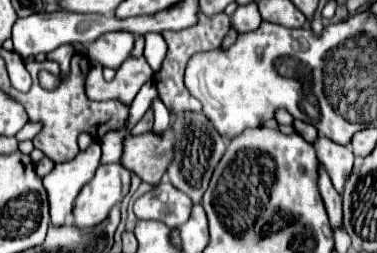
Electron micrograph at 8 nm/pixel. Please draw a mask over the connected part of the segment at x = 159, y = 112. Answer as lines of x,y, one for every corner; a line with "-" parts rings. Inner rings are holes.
159,97
154,99
152,109
154,112
153,131
161,135
170,126
171,113

